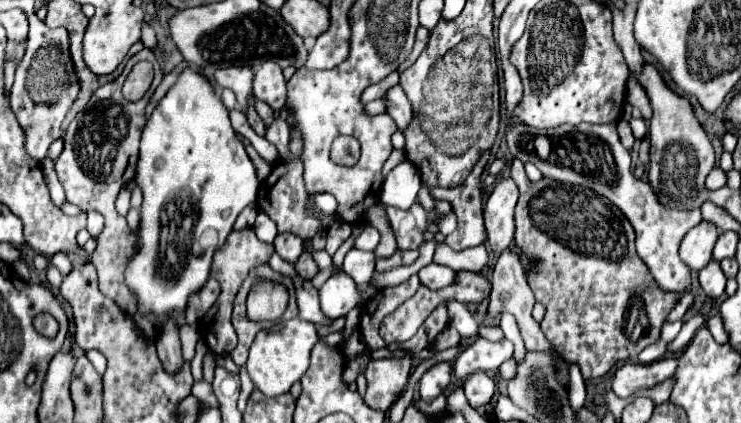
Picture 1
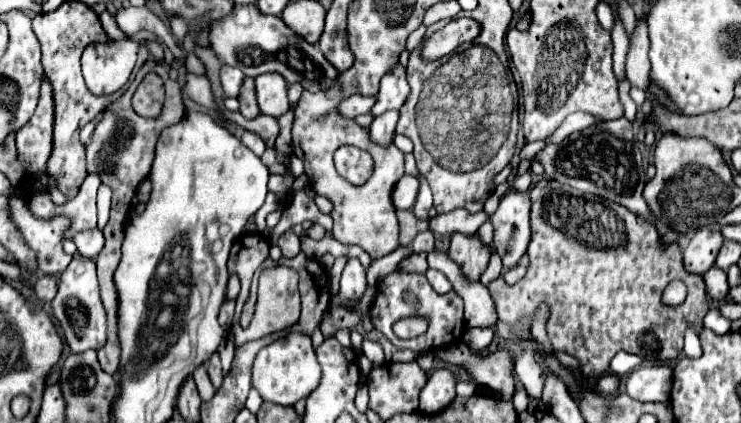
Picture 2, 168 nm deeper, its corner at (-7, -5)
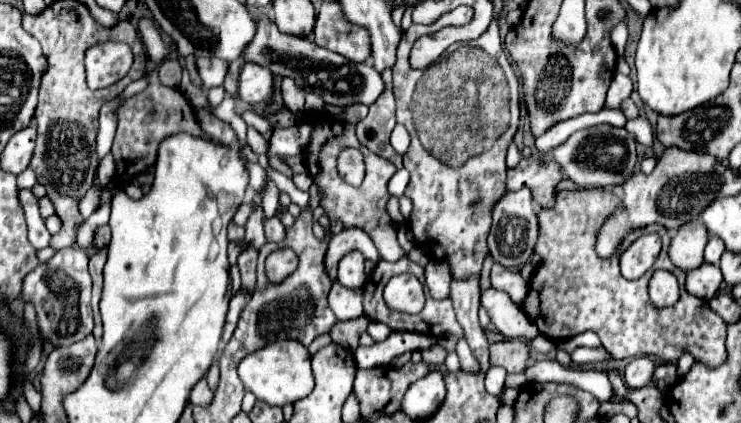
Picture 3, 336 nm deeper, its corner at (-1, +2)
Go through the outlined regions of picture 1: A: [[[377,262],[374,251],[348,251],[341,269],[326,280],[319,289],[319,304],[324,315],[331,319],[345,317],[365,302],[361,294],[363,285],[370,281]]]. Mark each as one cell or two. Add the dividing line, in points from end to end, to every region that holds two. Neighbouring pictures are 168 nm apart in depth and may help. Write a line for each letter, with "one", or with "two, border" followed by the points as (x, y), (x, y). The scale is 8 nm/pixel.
A: two, border (341, 269), (352, 278), (361, 288)

